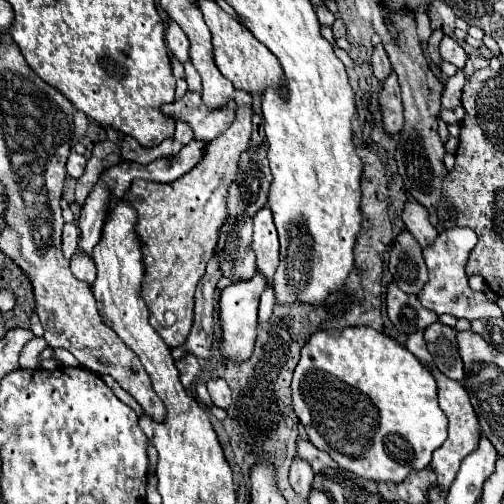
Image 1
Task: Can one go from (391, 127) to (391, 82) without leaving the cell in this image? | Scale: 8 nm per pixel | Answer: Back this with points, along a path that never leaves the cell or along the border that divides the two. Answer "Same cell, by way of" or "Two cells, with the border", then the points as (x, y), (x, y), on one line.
Same cell, by way of (385, 105)

